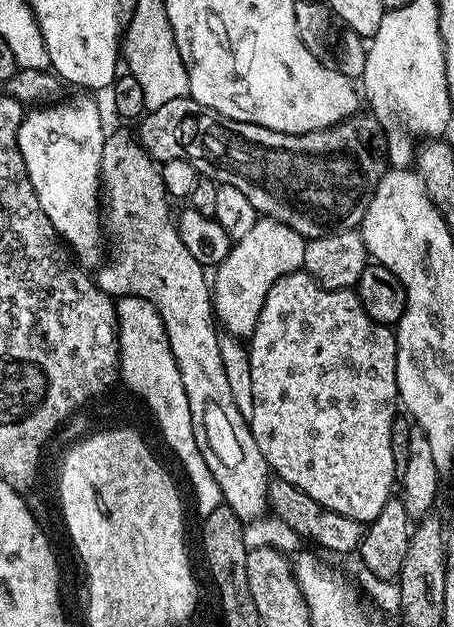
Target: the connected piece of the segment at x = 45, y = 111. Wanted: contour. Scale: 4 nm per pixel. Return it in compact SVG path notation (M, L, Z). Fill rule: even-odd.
M82 96L86 97L72 97L69 101L61 99L55 103L29 108L18 127L18 151L22 151L22 163L26 163L26 171L30 175L34 195L38 195L38 203L42 203L42 211L46 211L46 219L50 219L57 237L71 250L81 266L96 267L102 261L100 240L105 240L106 237L102 228L100 179L106 128L104 129L103 123L100 122L100 109L92 98L95 96Z

